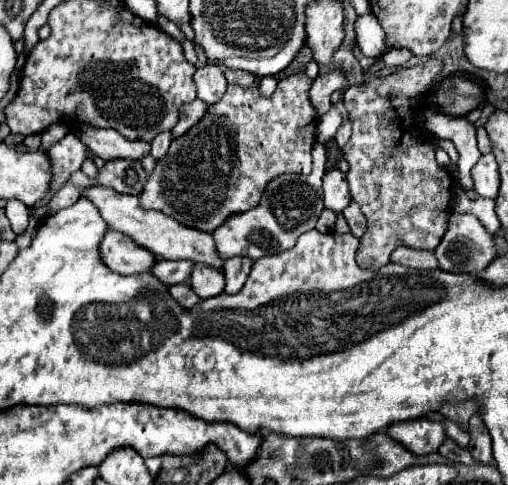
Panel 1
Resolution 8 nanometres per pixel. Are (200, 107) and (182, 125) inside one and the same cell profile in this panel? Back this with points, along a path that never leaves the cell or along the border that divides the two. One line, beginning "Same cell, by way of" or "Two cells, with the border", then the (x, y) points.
Same cell, by way of (194, 119)

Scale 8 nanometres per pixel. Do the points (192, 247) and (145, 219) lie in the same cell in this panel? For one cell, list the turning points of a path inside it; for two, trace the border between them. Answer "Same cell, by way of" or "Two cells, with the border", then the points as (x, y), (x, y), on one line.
Same cell, by way of (173, 251)

